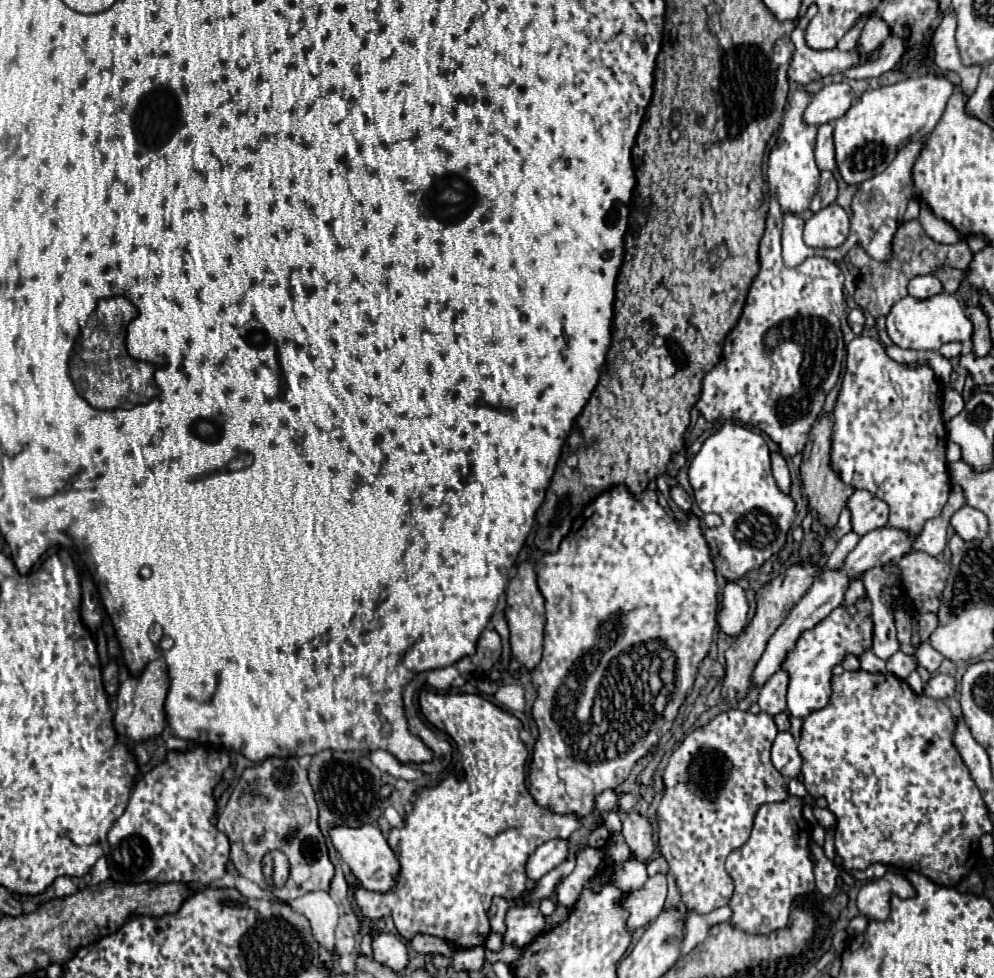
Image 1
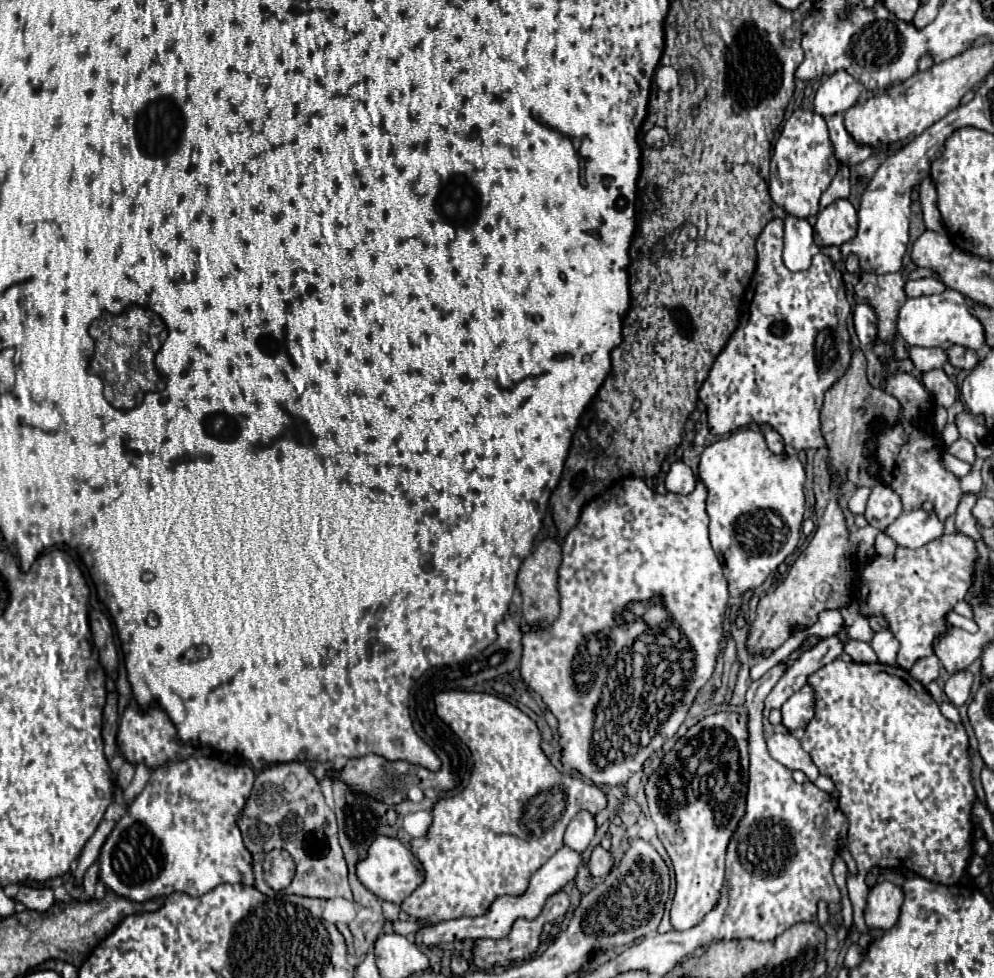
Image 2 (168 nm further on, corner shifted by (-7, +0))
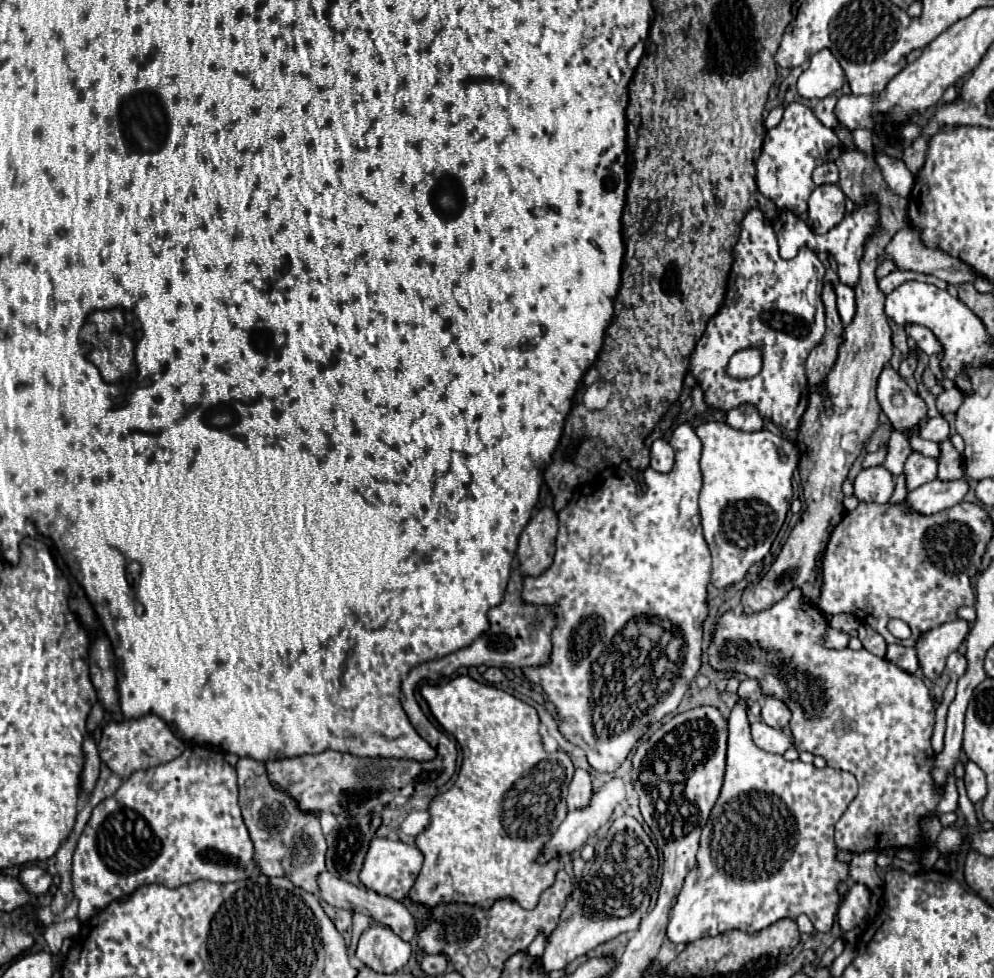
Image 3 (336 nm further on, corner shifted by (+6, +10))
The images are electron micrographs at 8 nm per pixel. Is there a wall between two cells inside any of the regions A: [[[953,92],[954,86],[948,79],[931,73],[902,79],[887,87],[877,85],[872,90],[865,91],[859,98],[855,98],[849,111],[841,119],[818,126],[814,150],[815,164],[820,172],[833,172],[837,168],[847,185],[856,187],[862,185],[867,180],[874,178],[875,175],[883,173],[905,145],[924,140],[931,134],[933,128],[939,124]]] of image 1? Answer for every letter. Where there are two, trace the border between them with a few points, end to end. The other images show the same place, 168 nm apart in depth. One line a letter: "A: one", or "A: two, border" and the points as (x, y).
A: two, border (833, 123), (832, 137), (836, 167)

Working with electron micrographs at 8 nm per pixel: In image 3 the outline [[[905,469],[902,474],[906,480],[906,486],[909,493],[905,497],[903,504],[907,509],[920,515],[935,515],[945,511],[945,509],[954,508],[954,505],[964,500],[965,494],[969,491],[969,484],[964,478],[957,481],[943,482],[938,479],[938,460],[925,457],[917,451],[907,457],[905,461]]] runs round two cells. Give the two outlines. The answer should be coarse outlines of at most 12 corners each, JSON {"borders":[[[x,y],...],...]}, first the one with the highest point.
{"borders":[[[912,451],[904,466],[908,491],[938,479],[938,460]],[[964,478],[935,479],[909,491],[903,504],[935,515],[962,502]]]}

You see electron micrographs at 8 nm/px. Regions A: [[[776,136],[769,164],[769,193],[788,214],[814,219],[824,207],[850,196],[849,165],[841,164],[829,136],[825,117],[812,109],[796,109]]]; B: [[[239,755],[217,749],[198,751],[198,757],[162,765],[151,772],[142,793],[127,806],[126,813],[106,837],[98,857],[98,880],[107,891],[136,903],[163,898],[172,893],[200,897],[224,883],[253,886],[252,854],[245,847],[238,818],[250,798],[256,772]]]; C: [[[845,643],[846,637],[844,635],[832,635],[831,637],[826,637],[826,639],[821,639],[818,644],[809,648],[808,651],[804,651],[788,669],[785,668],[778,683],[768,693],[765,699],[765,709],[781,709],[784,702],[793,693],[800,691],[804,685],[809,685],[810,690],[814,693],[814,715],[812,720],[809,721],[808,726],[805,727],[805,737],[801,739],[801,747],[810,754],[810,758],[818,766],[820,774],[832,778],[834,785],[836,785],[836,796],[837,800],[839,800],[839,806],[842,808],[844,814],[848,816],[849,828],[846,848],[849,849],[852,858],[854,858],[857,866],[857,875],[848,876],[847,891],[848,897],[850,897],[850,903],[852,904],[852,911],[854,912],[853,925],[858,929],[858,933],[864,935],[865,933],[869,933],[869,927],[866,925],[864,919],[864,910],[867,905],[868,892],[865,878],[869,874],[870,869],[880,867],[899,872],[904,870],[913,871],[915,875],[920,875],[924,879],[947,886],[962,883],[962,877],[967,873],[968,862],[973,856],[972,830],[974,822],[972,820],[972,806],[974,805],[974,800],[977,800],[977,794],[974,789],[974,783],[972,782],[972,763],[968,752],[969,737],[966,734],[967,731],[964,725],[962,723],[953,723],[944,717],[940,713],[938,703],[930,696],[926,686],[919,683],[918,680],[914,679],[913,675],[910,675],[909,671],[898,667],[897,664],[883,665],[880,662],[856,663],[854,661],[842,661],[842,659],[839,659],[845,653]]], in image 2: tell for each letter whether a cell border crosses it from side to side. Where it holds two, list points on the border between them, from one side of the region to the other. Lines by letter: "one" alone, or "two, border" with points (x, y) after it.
A: two, border (841, 164), (829, 185), (821, 193), (819, 198), (819, 206), (821, 208)
B: one
C: two, border (838, 658), (812, 672), (806, 679), (807, 684)

